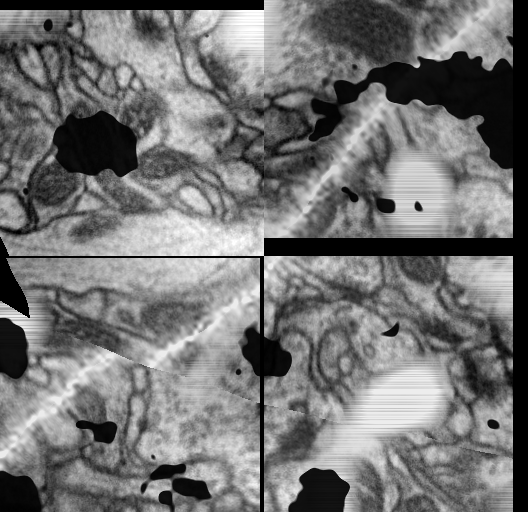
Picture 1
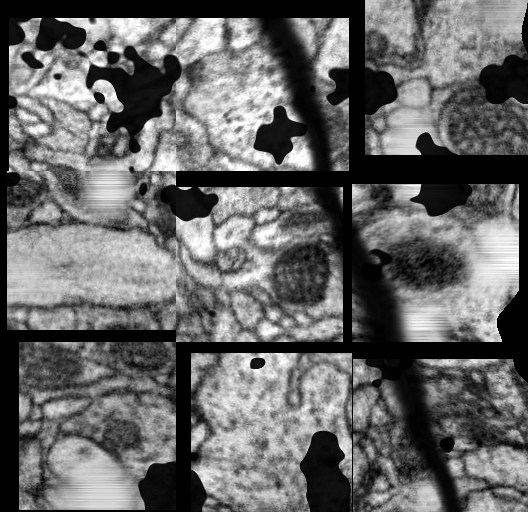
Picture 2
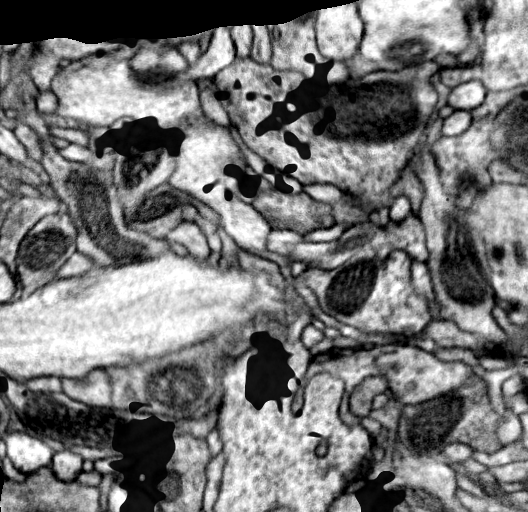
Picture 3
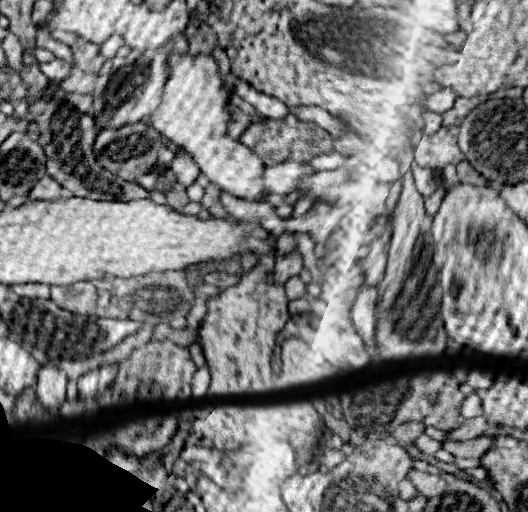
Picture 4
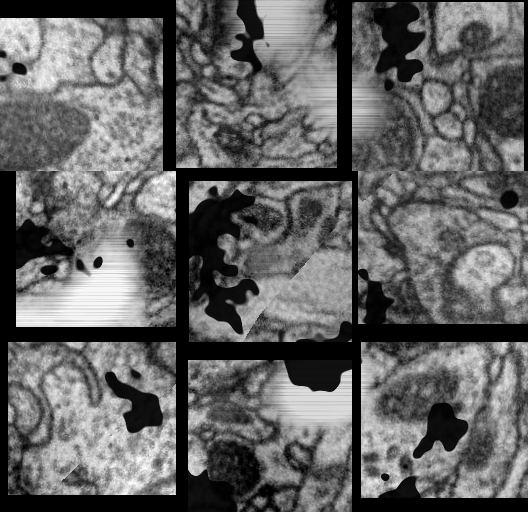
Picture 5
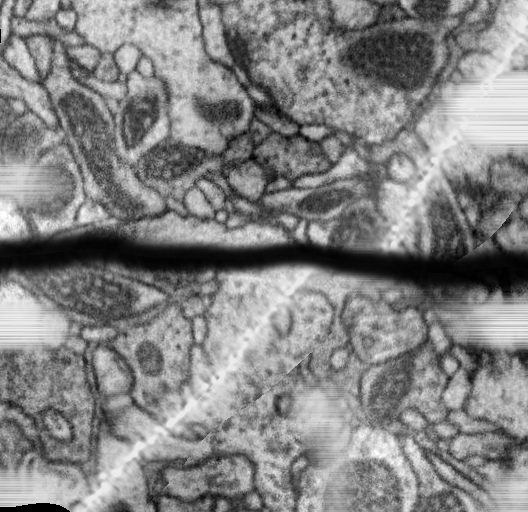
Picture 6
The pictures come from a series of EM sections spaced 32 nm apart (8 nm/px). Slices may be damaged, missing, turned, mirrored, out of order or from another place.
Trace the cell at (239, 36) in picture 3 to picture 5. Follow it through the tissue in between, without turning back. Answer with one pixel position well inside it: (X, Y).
(138, 59)

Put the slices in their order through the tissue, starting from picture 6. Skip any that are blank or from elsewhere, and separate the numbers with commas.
6, 1, 3, 4, 2, 5

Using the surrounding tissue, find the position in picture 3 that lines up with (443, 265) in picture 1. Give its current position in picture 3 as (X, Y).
(490, 279)

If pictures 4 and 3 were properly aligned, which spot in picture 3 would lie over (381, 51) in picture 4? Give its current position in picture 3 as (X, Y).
(384, 115)

